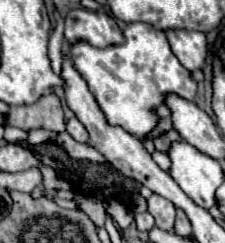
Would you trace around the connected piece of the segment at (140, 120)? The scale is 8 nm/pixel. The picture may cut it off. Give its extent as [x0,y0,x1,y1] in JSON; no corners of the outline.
[71,23,197,139]

